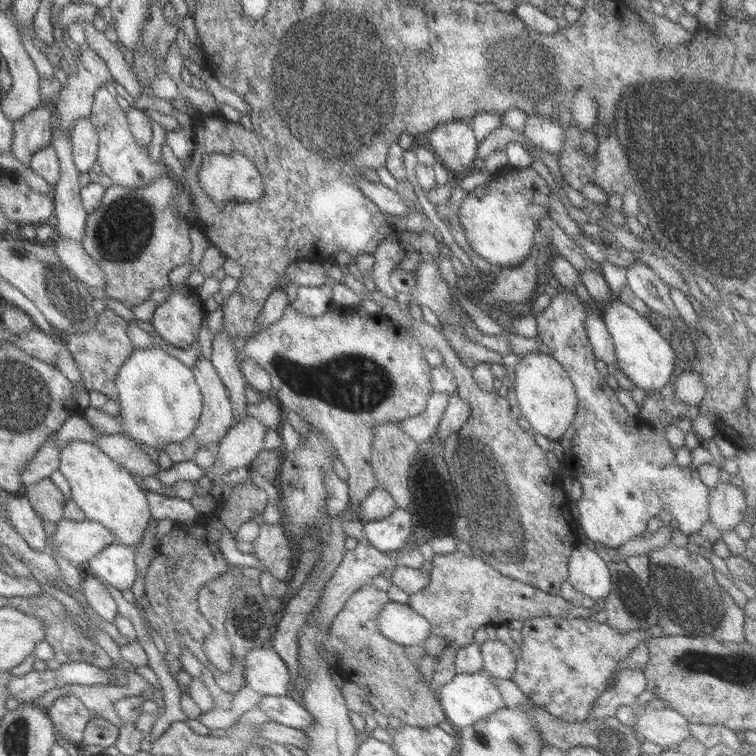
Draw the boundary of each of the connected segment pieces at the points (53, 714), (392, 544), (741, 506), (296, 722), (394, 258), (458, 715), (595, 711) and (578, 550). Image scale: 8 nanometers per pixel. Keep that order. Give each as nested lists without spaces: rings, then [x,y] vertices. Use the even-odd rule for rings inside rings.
[[[73,694],[59,696],[45,714],[54,728],[55,734],[81,746],[82,732],[92,714]]]
[[[395,508],[389,516],[376,521],[361,521],[363,538],[378,551],[397,551],[411,534],[411,518],[407,509]]]
[[[719,481],[708,488],[707,521],[720,533],[733,530],[743,520],[746,510],[743,491],[733,482]]]
[[[289,695],[285,696],[262,696],[254,707],[267,714],[273,722],[282,724],[289,728],[302,731],[305,727],[313,725],[309,712],[301,707],[299,703],[292,700]]]
[[[397,234],[389,236],[387,240],[379,242],[373,252],[373,265],[369,278],[375,284],[375,291],[388,299],[395,298],[395,292],[390,286],[391,272],[397,268],[398,262],[403,258],[405,249],[399,242]]]
[[[477,671],[472,674],[455,674],[453,679],[447,684],[443,684],[438,691],[435,691],[435,696],[439,707],[443,710],[446,722],[451,727],[458,730],[463,727],[468,727],[475,722],[488,717],[489,714],[494,713],[495,710],[502,706],[501,698],[497,690],[492,686],[486,672]]]
[[[624,668],[616,674],[614,682],[593,703],[585,719],[601,720],[613,717],[617,708],[624,706],[630,709],[636,704],[638,695],[646,686],[646,679],[639,669]]]
[[[576,544],[571,550],[567,563],[566,581],[577,592],[602,602],[611,588],[609,569],[593,550],[584,544]]]

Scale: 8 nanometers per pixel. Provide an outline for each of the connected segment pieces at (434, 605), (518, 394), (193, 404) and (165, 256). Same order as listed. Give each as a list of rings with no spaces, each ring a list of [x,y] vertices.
[[[459,551],[435,554],[431,558],[431,570],[428,574],[427,585],[420,591],[410,594],[406,605],[429,624],[431,635],[443,638],[446,644],[454,642],[458,647],[470,644],[473,633],[480,626],[507,625],[510,620],[522,623],[529,618],[592,618],[593,610],[573,605],[558,594],[547,594],[523,582],[507,578],[499,574],[493,567],[485,564],[477,554],[466,555]]]
[[[544,350],[519,357],[515,364],[513,388],[510,394],[516,400],[519,414],[534,434],[545,436],[550,442],[558,439],[568,430],[577,410],[575,390],[560,364]]]
[[[157,344],[134,349],[119,367],[114,382],[119,411],[111,424],[95,424],[103,435],[128,434],[136,445],[161,451],[165,444],[178,443],[190,436],[201,414],[203,402],[192,370]]]
[[[166,175],[137,189],[111,185],[103,189],[98,206],[86,216],[82,248],[101,272],[105,295],[130,310],[153,291],[168,286],[167,274],[174,266],[189,263],[190,227],[174,208],[177,195]]]

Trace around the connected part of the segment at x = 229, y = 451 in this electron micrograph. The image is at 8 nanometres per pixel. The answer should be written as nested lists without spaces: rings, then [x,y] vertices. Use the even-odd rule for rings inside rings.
[[[251,415],[232,425],[212,449],[215,463],[205,468],[205,478],[218,483],[223,474],[248,466],[255,455],[263,450],[266,428]]]

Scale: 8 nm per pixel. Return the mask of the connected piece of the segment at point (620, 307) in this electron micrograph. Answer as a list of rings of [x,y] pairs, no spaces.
[[[616,297],[601,306],[600,317],[613,344],[613,354],[617,369],[637,388],[646,392],[659,390],[672,376],[675,367],[675,354],[669,342],[661,336],[658,330],[640,316],[634,309],[618,301]]]

